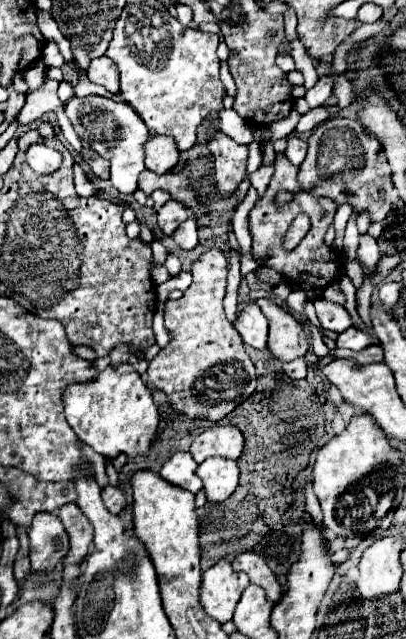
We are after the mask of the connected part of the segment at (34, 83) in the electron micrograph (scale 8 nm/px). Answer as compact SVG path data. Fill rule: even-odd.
M37 61L37 63L33 63L33 67L27 67L25 71L21 71L21 77L27 83L27 93L29 93L29 91L37 89L47 79L45 77L45 65L41 61Z

